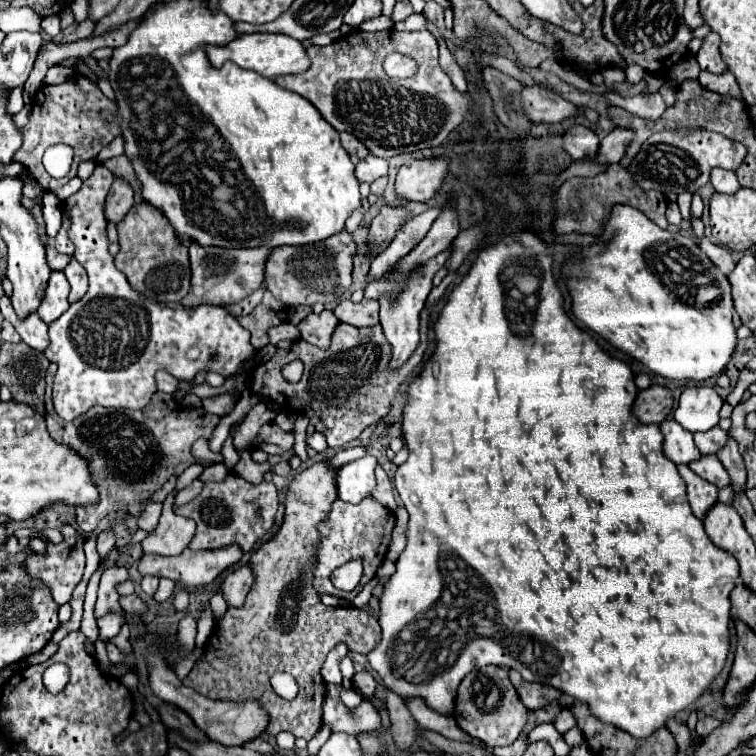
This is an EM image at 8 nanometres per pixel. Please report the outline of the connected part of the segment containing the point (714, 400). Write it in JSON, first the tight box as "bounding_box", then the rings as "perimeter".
{"bounding_box":[675,387,723,431],"perimeter":[[[687,387],[679,397],[675,419],[687,431],[707,431],[719,423],[719,409],[723,399],[713,387]]]}

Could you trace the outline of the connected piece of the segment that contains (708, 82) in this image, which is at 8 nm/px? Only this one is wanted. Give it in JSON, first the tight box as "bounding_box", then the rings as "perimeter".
{"bounding_box":[699,71,741,97],"perimeter":[[[701,71],[699,73],[699,83],[709,89],[709,91],[715,91],[715,93],[721,93],[721,95],[733,95],[733,97],[741,97],[741,91],[739,91],[739,85],[733,77],[733,73],[729,71],[723,71],[723,73],[707,73],[707,71]]]}

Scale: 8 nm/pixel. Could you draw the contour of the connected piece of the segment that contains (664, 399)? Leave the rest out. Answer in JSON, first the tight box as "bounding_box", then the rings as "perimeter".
{"bounding_box":[633,385,673,423],"perimeter":[[[651,385],[639,391],[633,403],[633,415],[641,423],[661,423],[673,407],[673,393],[667,387]]]}

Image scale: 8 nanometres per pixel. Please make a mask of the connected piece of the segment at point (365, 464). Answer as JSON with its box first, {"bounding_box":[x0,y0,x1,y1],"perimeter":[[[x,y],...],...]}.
{"bounding_box":[337,455,377,503],"perimeter":[[[365,455],[357,461],[351,461],[341,467],[337,473],[337,491],[339,499],[345,503],[361,503],[363,499],[371,497],[375,489],[375,465],[377,459],[373,455]]]}

